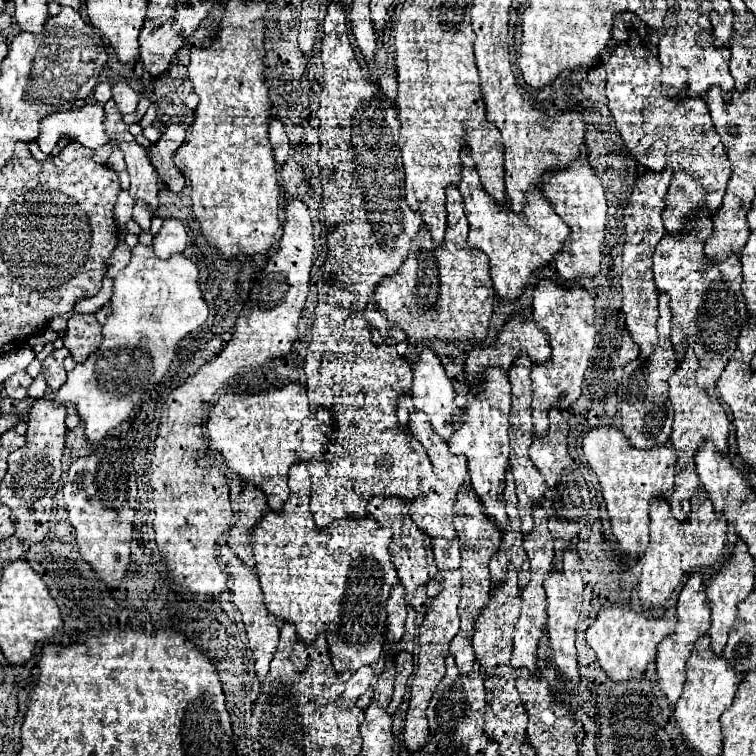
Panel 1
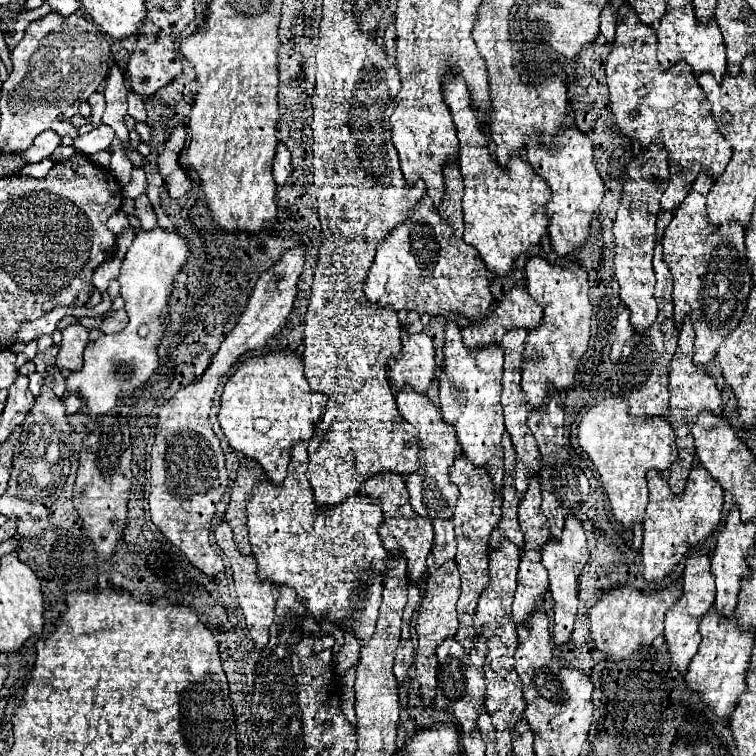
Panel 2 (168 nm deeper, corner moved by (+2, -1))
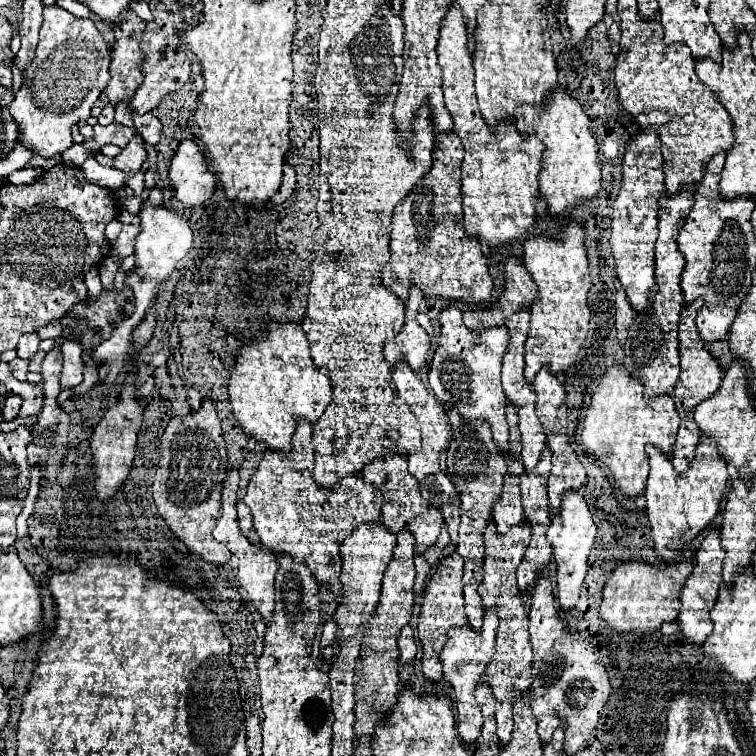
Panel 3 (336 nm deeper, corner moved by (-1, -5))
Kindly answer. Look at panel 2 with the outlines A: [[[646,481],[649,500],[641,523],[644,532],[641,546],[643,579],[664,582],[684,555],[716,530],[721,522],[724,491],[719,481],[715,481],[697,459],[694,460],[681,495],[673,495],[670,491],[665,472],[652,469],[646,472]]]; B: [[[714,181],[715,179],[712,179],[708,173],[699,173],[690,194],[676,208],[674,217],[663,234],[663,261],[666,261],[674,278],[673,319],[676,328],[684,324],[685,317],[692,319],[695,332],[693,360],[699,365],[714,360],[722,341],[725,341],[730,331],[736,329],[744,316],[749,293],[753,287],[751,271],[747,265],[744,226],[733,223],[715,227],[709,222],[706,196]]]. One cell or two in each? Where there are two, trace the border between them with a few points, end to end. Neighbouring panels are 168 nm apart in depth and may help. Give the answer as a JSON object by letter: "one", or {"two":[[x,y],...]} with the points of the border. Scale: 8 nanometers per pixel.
{"A":"one","B":"one"}

